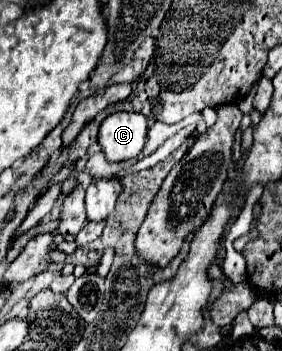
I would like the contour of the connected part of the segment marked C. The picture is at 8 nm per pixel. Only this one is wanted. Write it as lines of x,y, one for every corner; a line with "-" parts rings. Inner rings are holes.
112,113
98,133
102,153
110,163
136,159
146,141
146,117
140,113

